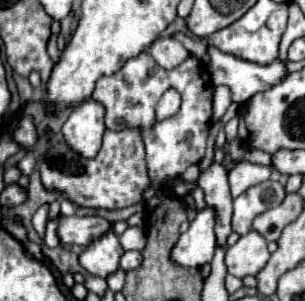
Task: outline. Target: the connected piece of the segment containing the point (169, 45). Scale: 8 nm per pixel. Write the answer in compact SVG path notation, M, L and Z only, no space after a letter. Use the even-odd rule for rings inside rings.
M160 37L160 39L156 39L152 43L152 47L148 49L148 53L154 57L154 61L162 69L174 69L176 65L180 65L182 61L186 61L190 57L186 47L174 37Z

